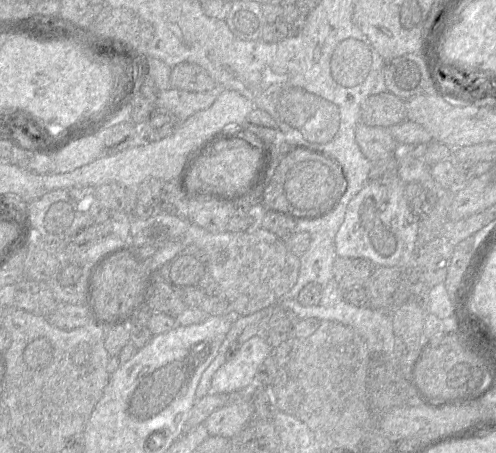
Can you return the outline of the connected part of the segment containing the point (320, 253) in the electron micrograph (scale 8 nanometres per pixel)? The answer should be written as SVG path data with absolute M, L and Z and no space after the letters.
M338 211L332 223L318 219L314 221L296 221L296 232L310 234L308 249L299 257L300 269L294 286L283 297L296 299L302 288L308 283L325 285L333 278L333 264L337 258L335 236L344 221L345 213Z

